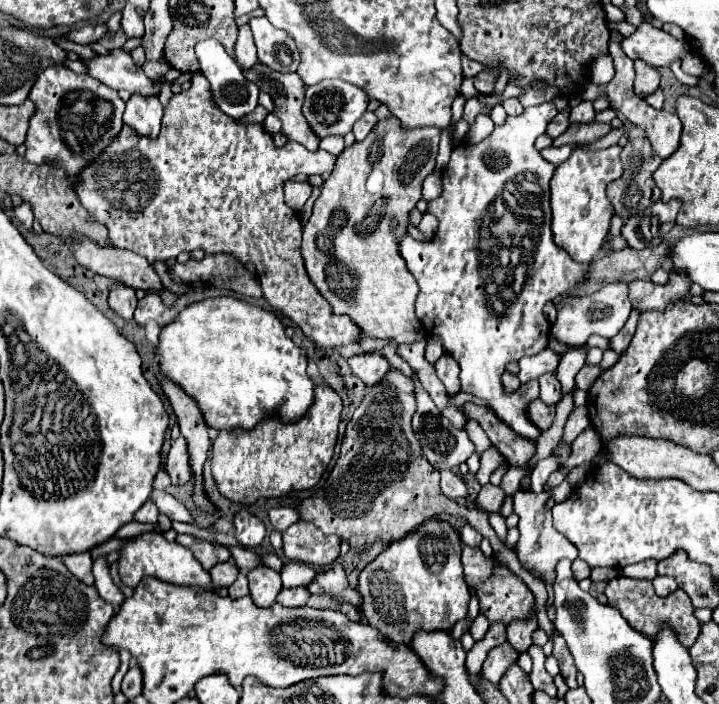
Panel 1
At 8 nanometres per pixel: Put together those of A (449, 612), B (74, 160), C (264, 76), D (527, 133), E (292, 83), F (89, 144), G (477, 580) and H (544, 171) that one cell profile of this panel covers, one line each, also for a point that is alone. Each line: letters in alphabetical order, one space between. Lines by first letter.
A
B F
C E
D H
G

